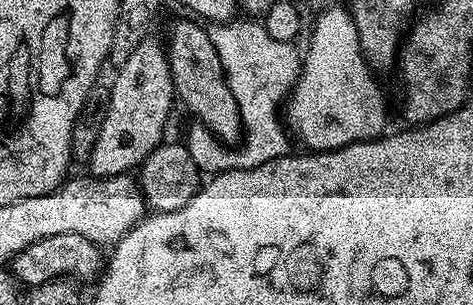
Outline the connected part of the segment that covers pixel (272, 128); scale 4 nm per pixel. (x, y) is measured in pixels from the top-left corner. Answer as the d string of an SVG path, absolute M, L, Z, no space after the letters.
M234 17L224 23L210 26L208 33L215 45L215 53L219 53L219 61L225 70L227 85L231 93L235 93L235 105L239 105L243 138L239 145L226 145L219 142L207 128L193 125L193 128L183 136L183 142L187 153L191 153L191 161L195 161L197 170L212 177L221 175L224 171L238 171L267 165L267 161L275 161L279 157L290 154L291 135L283 122L282 107L301 75L302 52L296 51L293 43L275 41L275 37L267 33L264 22L254 21L249 17Z

